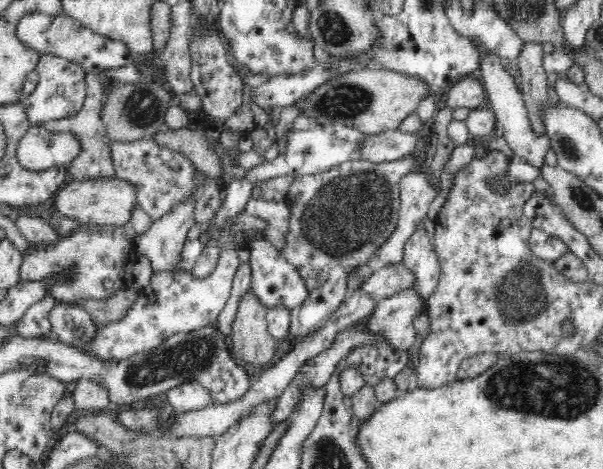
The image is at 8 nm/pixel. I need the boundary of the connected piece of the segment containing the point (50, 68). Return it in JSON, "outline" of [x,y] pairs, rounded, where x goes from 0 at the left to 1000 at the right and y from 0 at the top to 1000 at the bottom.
{"outline":[[[91,117],[66,119],[60,139],[65,162],[60,188],[43,205],[43,247],[55,269],[68,269],[85,256],[114,254],[134,232],[141,215],[141,151],[131,134]]]}

